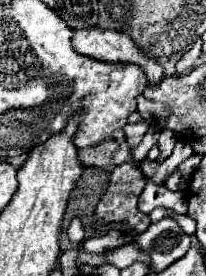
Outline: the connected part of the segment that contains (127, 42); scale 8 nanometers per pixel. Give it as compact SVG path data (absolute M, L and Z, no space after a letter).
M100 27L94 29L78 29L74 31L72 45L78 53L104 61L104 63L134 63L140 65L148 77L150 85L158 85L164 79L164 69L146 53L138 49L132 37L118 31L104 31Z

